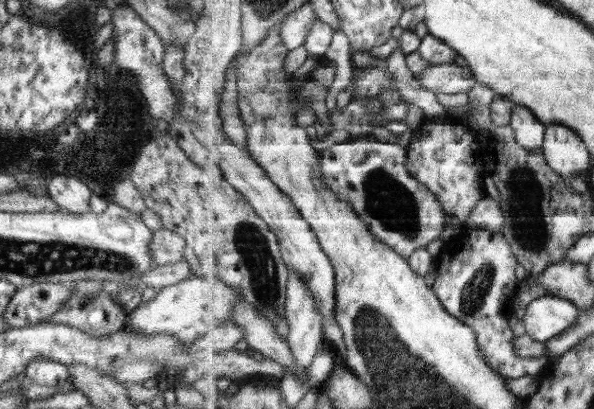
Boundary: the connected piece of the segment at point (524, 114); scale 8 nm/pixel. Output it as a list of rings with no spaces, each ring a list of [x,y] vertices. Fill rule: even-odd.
[[[517,103],[512,122],[517,132],[518,141],[522,145],[531,150],[546,146],[549,126],[532,108]]]

